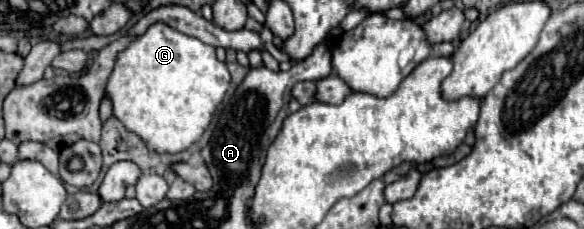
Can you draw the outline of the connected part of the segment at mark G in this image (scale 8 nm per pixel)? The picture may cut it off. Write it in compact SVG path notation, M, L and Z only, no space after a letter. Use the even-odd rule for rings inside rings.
M156 22L118 54L106 92L114 102L114 116L142 136L148 148L182 152L200 140L228 86L230 72L226 62L216 58L214 46Z

